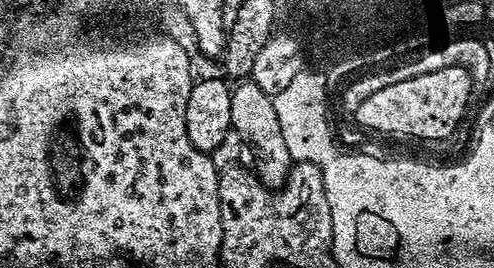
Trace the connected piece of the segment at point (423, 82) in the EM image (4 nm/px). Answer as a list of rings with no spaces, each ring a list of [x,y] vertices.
[[[451,64],[442,70],[418,74],[405,80],[393,79],[382,90],[374,90],[354,113],[364,128],[385,132],[388,136],[413,136],[416,140],[444,140],[460,124],[472,100],[472,75],[463,64]]]

